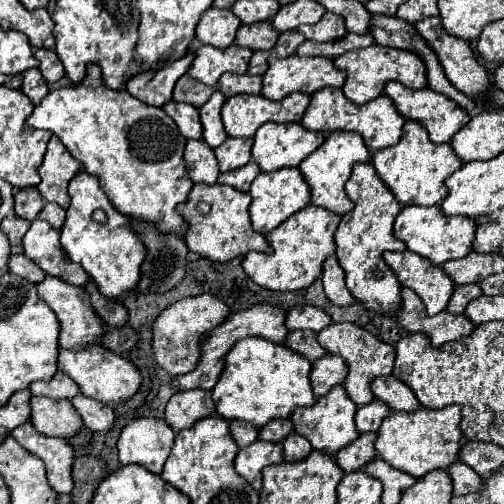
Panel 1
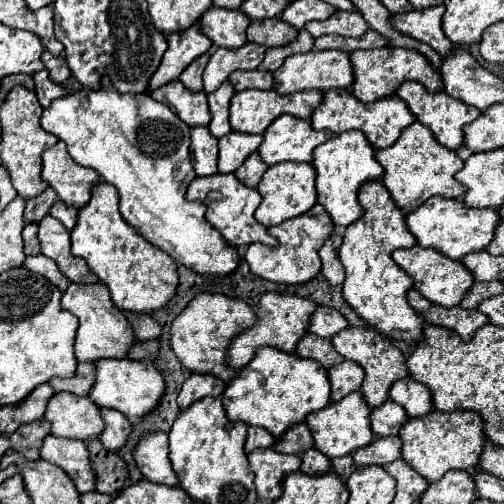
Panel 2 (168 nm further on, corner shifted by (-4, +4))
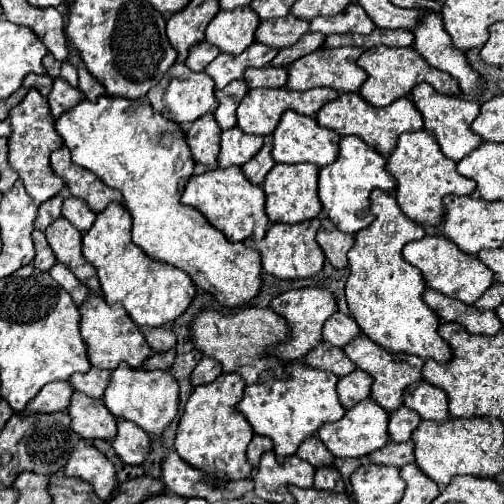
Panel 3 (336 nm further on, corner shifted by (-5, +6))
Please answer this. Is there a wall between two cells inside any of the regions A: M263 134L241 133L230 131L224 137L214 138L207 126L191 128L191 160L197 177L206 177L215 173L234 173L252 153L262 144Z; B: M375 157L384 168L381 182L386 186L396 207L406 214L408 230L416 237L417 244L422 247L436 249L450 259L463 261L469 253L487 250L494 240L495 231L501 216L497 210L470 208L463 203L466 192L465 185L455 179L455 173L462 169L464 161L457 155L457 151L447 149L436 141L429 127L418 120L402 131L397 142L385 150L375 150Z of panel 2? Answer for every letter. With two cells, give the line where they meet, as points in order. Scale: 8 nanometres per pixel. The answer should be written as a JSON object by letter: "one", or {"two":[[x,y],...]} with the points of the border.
{"A":{"two":[[218,139],[216,168],[219,172]]},"B":{"two":[[461,199],[459,197],[433,195],[406,214]]}}

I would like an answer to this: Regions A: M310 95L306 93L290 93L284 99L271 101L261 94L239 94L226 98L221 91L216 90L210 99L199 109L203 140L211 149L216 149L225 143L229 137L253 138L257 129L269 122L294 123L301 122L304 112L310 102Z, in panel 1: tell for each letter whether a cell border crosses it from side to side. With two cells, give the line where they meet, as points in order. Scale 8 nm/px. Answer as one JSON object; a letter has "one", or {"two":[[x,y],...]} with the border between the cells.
{"A":{"two":[[226,98],[221,106],[220,117],[223,128],[229,135]]}}

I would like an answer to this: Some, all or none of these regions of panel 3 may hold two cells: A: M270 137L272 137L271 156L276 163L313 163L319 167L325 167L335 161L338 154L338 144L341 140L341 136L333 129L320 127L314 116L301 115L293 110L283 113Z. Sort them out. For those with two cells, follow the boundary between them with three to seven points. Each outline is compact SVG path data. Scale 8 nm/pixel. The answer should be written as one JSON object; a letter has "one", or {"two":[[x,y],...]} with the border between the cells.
{"A":"one"}

